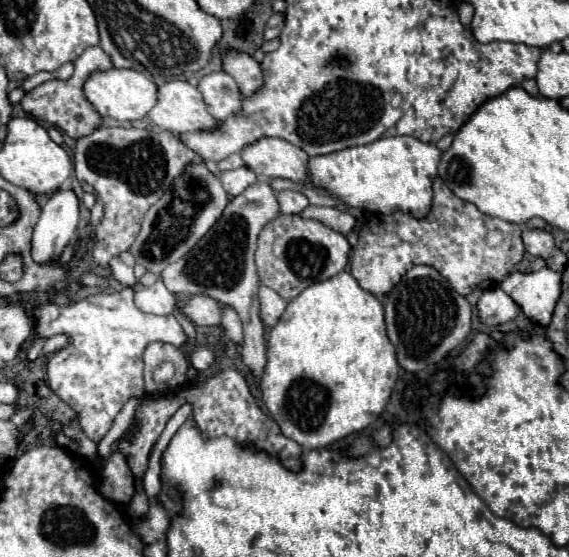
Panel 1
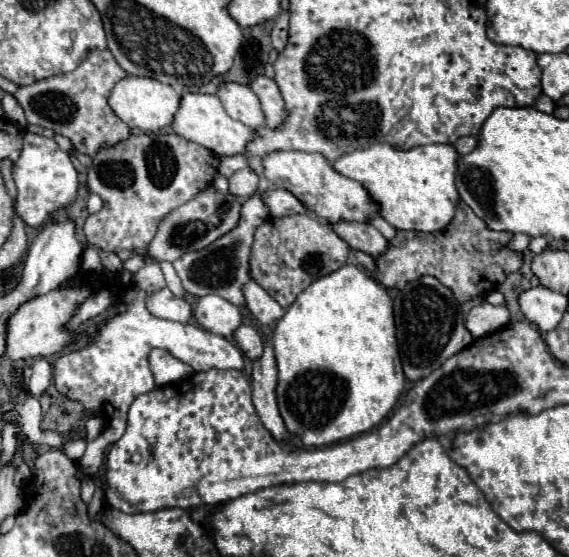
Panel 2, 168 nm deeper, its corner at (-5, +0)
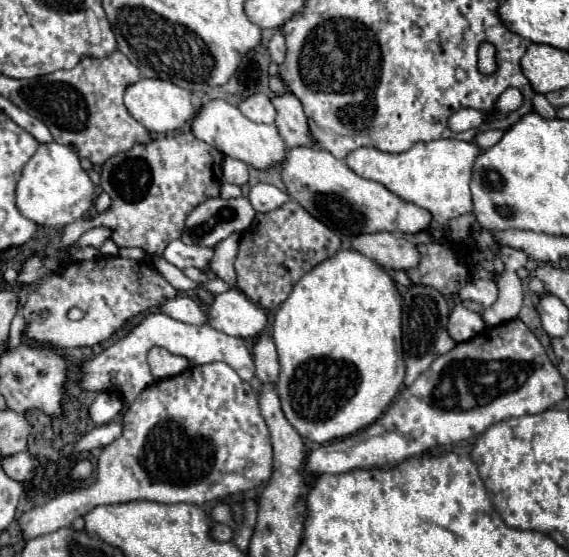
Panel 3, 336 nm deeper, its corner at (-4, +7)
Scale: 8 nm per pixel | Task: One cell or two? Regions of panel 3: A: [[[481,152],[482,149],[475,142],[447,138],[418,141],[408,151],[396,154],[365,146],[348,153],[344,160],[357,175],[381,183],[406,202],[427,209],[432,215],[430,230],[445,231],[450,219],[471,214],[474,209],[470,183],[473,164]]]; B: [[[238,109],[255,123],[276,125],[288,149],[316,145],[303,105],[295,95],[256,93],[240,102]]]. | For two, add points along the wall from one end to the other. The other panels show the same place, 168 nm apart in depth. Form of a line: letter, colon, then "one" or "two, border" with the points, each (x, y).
A: one
B: two, border (270, 95), (270, 100), (276, 111), (274, 123)

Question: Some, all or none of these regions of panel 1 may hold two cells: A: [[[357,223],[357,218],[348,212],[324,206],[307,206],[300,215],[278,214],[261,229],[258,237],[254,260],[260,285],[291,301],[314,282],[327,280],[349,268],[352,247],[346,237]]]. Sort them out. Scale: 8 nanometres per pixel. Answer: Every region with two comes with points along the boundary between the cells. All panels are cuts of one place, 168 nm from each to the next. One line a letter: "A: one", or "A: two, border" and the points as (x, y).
A: two, border (300, 215), (305, 218), (316, 219), (346, 236)

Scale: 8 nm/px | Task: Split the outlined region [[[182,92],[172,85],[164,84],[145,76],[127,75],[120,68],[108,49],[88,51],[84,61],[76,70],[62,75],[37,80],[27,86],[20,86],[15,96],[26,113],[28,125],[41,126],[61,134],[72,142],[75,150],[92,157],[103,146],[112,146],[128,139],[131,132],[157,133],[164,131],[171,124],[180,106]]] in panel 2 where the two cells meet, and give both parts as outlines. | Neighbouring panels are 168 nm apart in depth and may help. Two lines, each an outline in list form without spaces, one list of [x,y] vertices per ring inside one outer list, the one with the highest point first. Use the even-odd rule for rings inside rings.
[[[108,49],[88,51],[76,70],[37,80],[20,86],[15,96],[26,113],[28,125],[41,126],[61,134],[72,142],[75,150],[92,157],[103,146],[112,146],[128,139],[131,128],[122,122],[108,105],[108,96],[116,82],[127,72],[120,68]]]
[[[126,75],[116,82],[107,101],[112,112],[125,122],[132,132],[157,133],[164,131],[171,124],[180,106],[181,95],[182,92],[172,85],[156,79]]]

